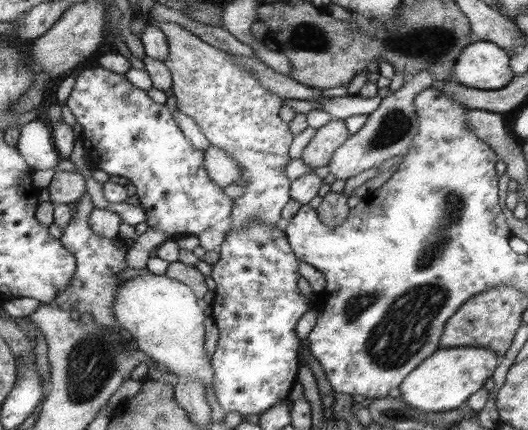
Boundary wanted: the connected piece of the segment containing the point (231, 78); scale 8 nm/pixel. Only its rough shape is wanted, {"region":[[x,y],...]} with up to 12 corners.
{"region":[[182,26],[178,108],[240,163],[231,228],[279,223],[293,135],[284,99]]}

